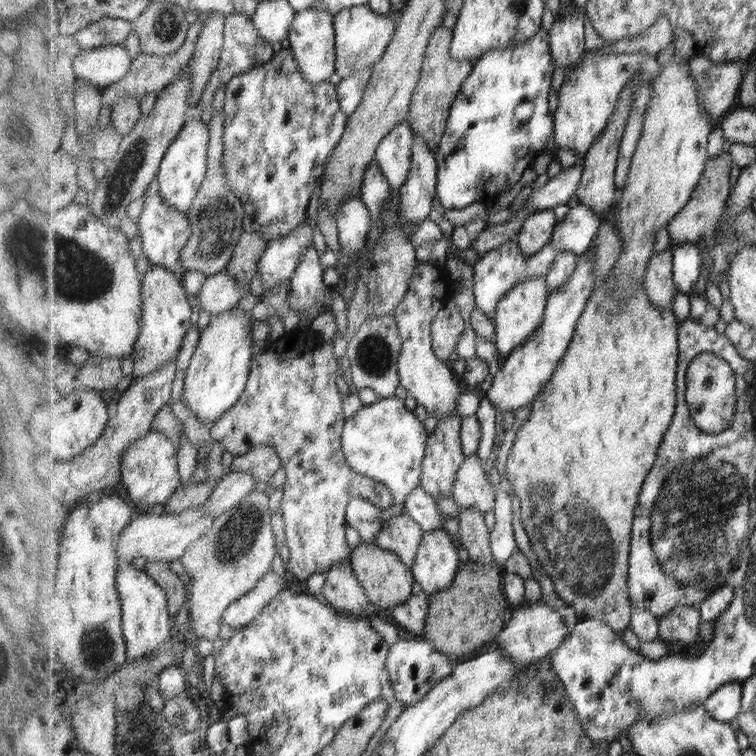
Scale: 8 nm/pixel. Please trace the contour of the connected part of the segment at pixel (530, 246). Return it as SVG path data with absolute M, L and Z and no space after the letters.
M551 209L533 212L528 215L516 241L525 255L535 256L551 242L557 216Z

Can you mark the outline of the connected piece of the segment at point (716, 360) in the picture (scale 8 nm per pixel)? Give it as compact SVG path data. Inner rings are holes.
M701 353L691 361L686 375L686 399L699 428L709 434L717 435L731 426L736 413L738 386L739 378L735 377L735 370L720 356Z

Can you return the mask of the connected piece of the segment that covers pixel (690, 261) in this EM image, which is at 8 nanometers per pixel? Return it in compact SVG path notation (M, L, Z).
M691 243L676 244L673 250L673 277L679 292L690 294L701 278L702 251Z

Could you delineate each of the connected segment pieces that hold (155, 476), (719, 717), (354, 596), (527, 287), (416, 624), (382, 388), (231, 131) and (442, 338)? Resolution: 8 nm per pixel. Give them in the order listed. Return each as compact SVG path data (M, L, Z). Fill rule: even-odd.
M156 430L149 431L144 438L136 440L122 458L122 482L137 509L146 509L152 504L170 501L178 486L181 485L179 466L177 466L177 448L164 435Z
M737 681L723 685L716 690L705 702L704 707L715 720L735 724L737 715L741 712L742 683Z
M339 563L326 572L320 597L338 611L369 619L377 616L354 568L349 563Z
M547 278L527 279L511 289L495 309L495 341L500 354L508 357L518 346L526 344L543 325L547 301L550 299L550 286Z
M421 591L411 595L409 600L397 605L392 610L392 619L401 628L413 632L416 636L419 634L423 636L429 609L430 596L425 591Z
M385 315L367 320L357 332L353 332L347 357L350 360L352 373L351 384L357 390L372 389L379 398L395 396L401 385L398 374L398 362L402 356L404 340L393 315Z
M290 48L280 49L277 53L274 53L274 57L263 66L236 76L226 84L223 109L226 114L226 132L224 133L224 145L226 148L224 150L222 167L224 168L224 172L226 172L225 176L229 181L230 190L232 190L237 195L237 198L244 204L244 232L260 232L267 243L285 239L288 234L291 234L306 222L307 210L309 210L309 204L311 204L309 200L311 200L313 192L317 190L318 182L320 182L324 175L326 162L329 161L331 153L338 148L339 141L342 140L342 136L346 132L349 116L343 112L342 106L340 105L338 85L332 84L330 81L325 81L321 84L309 82L301 72L293 51Z
M450 297L443 309L439 311L432 325L432 343L435 356L448 363L452 352L456 351L457 343L467 323L463 319L457 302Z

